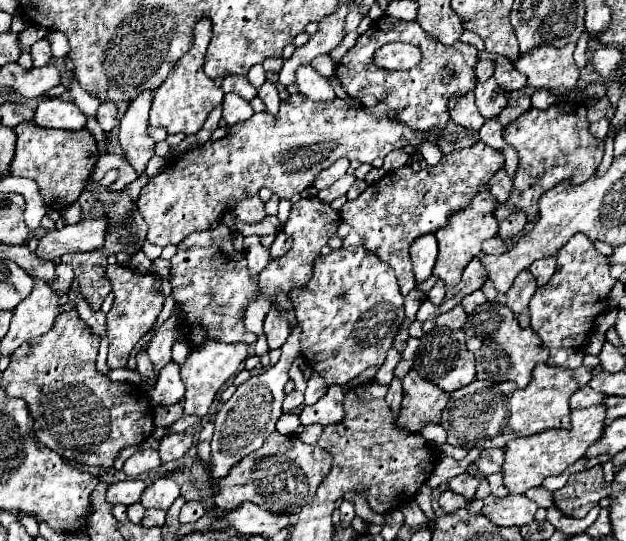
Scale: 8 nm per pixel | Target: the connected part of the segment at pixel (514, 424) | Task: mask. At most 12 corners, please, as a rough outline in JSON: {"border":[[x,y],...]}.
{"border":[[538,364],[526,388],[474,380],[442,412],[448,444],[504,448],[570,428],[602,368]]}

